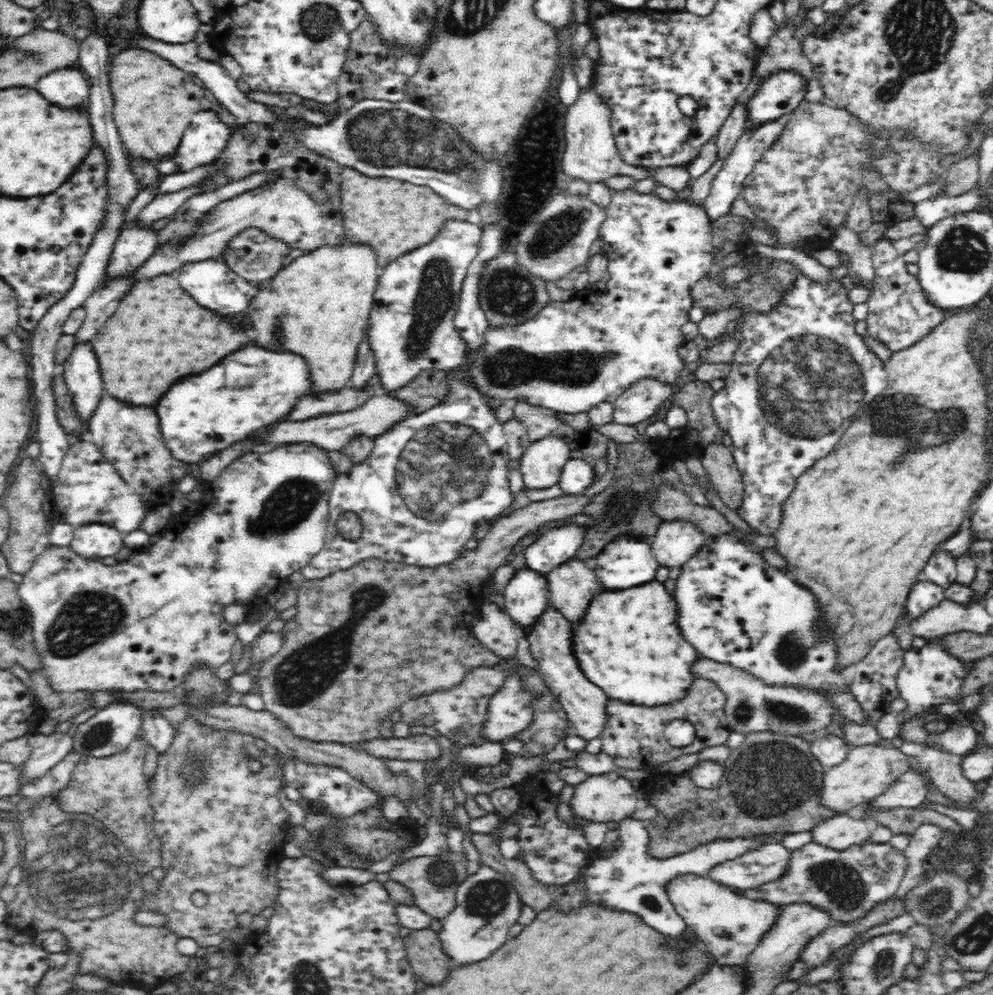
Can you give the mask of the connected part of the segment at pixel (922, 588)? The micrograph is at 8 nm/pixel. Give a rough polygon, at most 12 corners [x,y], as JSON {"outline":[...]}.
{"outline":[[920,580],[911,588],[904,622],[924,617],[944,598],[944,588]]}

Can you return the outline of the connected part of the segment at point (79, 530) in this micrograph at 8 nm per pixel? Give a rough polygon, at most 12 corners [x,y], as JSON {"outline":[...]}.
{"outline":[[112,525],[75,528],[70,550],[85,559],[115,556],[124,533]]}

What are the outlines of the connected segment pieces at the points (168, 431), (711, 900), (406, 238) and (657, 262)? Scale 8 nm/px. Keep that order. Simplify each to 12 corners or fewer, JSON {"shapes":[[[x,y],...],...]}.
{"shapes":[[[250,342],[158,402],[172,455],[200,463],[286,418],[302,354]],[[690,874],[672,902],[716,964],[741,963],[785,905]],[[340,170],[348,241],[380,268],[466,219],[426,184]],[[623,185],[610,277],[488,328],[472,381],[582,413],[672,383],[711,269],[702,207]]]}

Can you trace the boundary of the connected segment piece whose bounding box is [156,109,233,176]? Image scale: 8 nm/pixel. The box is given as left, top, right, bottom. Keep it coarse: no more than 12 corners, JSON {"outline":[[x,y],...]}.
{"outline":[[200,109],[176,150],[156,159],[166,176],[204,166],[232,133]]}

